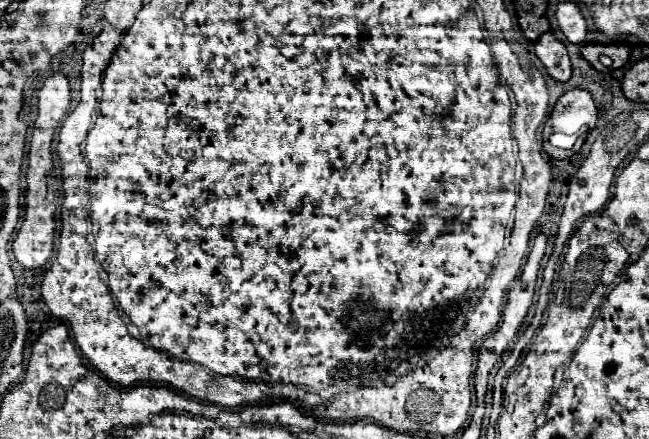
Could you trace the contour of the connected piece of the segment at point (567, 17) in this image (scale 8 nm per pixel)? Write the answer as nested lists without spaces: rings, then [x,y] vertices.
[[[560,3],[556,9],[558,27],[564,33],[568,43],[582,43],[586,37],[586,19],[580,13],[580,7],[576,3]]]

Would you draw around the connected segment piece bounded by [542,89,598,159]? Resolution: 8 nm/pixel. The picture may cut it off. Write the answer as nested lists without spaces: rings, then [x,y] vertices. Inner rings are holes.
[[[572,89],[568,93],[564,93],[558,103],[554,105],[554,111],[550,113],[546,127],[542,131],[544,135],[544,151],[552,157],[552,159],[568,159],[574,153],[578,153],[580,145],[584,141],[578,141],[574,145],[574,149],[564,151],[564,149],[556,149],[548,143],[548,137],[552,133],[578,133],[582,127],[588,127],[586,131],[592,131],[596,125],[596,105],[592,101],[592,95],[584,89]]]

